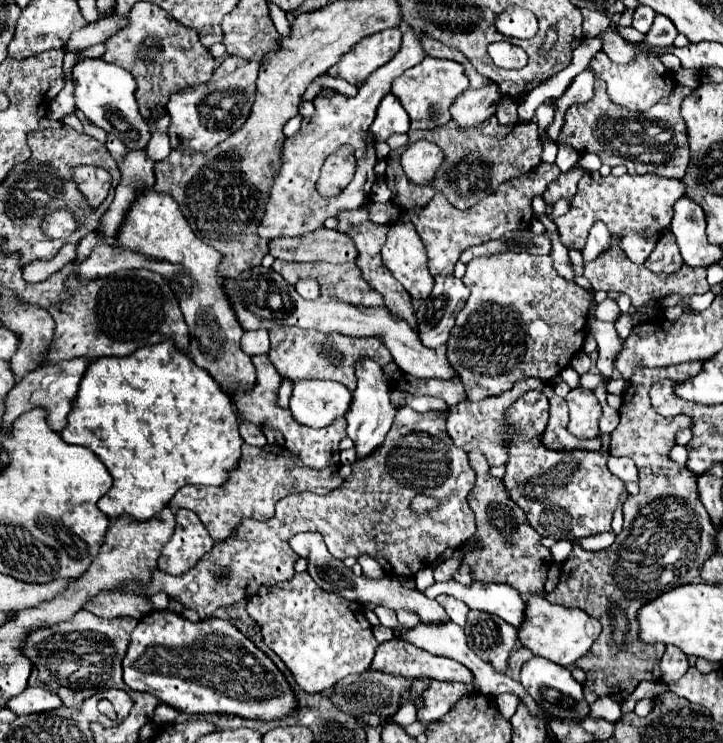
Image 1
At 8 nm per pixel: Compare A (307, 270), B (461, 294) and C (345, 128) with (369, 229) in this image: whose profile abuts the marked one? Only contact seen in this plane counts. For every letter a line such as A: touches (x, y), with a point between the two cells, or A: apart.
A: touches (369, 284)
B: touches (415, 320)
C: touches (349, 209)

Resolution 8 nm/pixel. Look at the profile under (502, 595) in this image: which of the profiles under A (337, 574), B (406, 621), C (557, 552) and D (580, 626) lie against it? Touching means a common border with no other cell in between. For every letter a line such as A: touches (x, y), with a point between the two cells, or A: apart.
A: touches (426, 595)
B: apart
C: apart
D: touches (523, 616)

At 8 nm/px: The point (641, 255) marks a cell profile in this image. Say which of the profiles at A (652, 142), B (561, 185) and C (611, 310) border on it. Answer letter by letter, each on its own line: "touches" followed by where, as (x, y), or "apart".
A: touches (654, 174)
B: touches (577, 184)
C: apart

